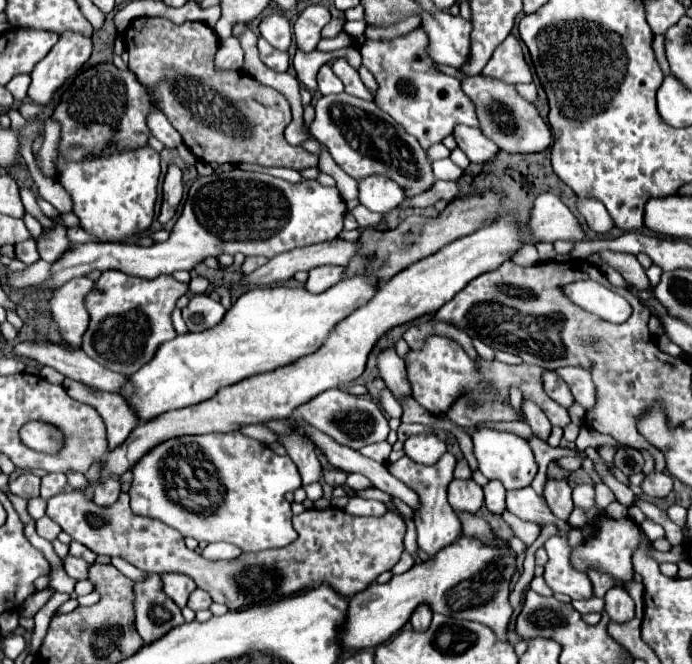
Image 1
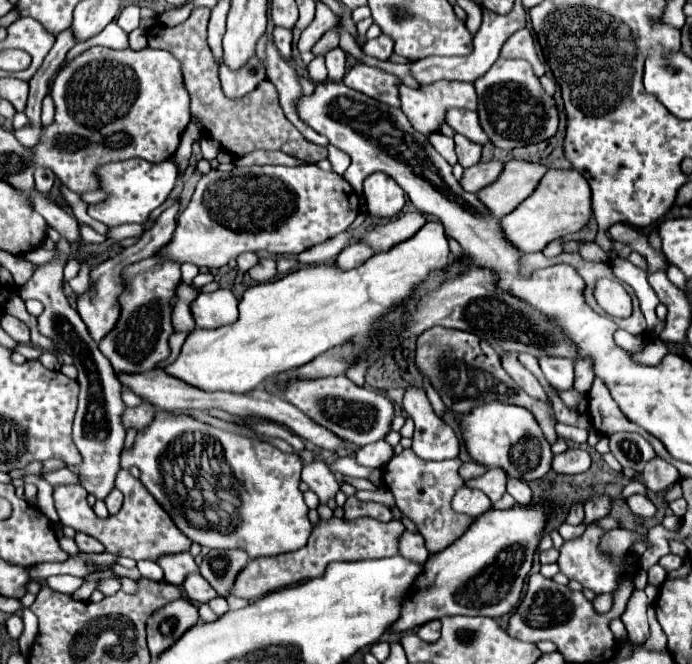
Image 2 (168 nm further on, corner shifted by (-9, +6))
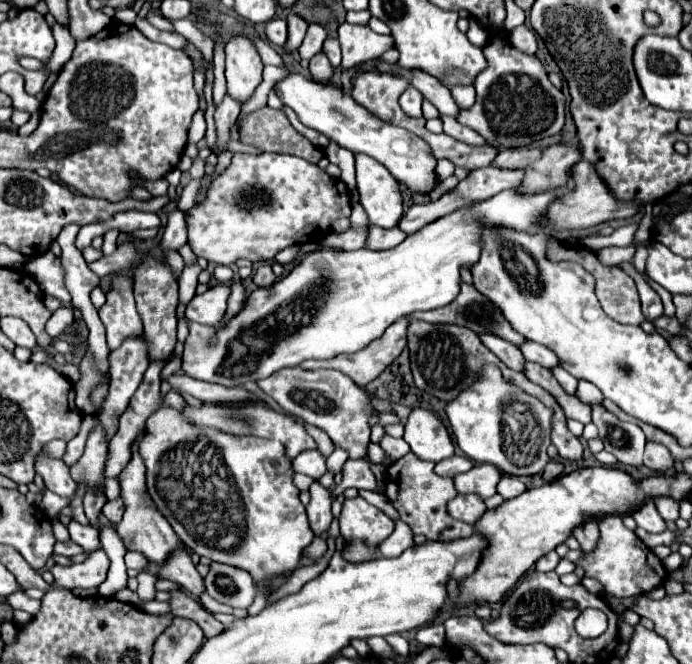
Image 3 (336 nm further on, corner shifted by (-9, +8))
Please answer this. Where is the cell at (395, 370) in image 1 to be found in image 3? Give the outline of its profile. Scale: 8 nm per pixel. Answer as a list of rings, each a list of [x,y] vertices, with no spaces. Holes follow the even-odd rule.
[[[412,408],[406,420],[404,440],[420,460],[440,462],[454,454],[454,442],[442,420],[426,408]]]

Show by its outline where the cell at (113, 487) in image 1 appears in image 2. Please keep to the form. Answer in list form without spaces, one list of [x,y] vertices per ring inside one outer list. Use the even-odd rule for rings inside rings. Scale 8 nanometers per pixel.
[[[114,488],[114,490],[108,494],[108,498],[106,498],[106,506],[108,506],[108,512],[110,512],[110,514],[116,514],[116,512],[122,508],[122,500],[124,500],[122,492],[120,492],[118,488]]]

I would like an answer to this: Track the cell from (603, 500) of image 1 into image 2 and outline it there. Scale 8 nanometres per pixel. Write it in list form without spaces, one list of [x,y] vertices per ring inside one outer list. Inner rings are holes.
[[[636,476],[634,480],[630,480],[630,482],[626,484],[626,488],[622,490],[622,494],[624,494],[624,498],[628,498],[628,496],[632,496],[632,494],[644,494],[644,496],[646,496],[646,486],[642,484],[640,476]]]

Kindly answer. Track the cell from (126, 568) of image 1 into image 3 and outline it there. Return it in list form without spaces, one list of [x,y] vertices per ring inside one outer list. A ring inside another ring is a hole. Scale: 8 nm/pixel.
[[[130,550],[130,552],[126,554],[126,566],[128,566],[128,568],[134,568],[134,570],[138,570],[138,572],[142,572],[142,570],[148,570],[150,560],[148,560],[144,554],[138,554],[138,552]]]

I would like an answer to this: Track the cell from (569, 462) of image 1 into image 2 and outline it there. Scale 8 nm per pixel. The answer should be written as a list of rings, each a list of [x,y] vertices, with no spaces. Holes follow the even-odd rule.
[[[570,448],[562,454],[556,454],[552,458],[550,468],[558,474],[580,474],[590,468],[590,456],[586,450],[580,448]]]

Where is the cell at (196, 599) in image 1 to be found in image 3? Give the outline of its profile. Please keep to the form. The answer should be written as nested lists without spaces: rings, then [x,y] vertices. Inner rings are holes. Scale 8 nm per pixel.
[[[176,550],[168,558],[168,562],[160,570],[160,578],[166,578],[166,580],[172,580],[172,582],[180,584],[194,598],[200,598],[206,592],[204,578],[200,576],[200,572],[196,570],[196,566],[192,564],[190,554],[184,552],[184,550]]]

